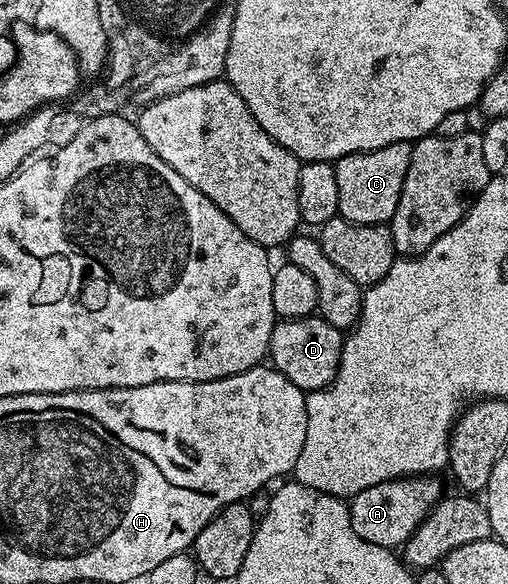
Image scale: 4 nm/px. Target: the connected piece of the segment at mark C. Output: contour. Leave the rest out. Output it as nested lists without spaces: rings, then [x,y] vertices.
[[[412,141],[393,142],[368,152],[354,152],[334,161],[339,215],[354,224],[387,224],[401,202],[401,186],[411,161]]]

